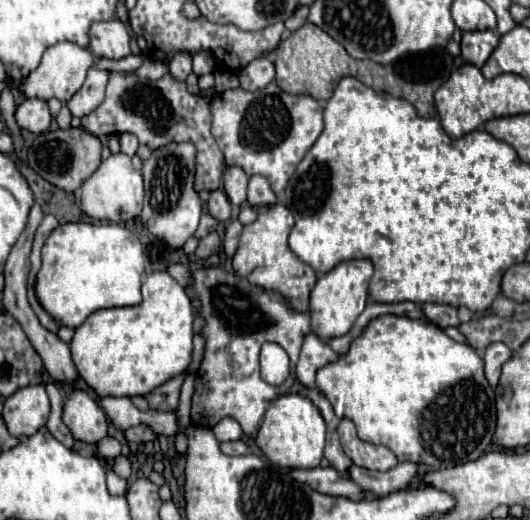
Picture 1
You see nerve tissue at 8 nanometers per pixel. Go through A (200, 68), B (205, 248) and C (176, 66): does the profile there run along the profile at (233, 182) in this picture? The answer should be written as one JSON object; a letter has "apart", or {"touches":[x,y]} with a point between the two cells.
{"A":"apart","B":"apart","C":"apart"}

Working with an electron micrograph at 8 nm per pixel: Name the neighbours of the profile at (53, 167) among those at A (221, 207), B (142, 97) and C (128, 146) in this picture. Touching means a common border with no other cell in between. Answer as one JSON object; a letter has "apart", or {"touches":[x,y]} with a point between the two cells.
{"A":"apart","B":{"touches":[89,132]},"C":"apart"}

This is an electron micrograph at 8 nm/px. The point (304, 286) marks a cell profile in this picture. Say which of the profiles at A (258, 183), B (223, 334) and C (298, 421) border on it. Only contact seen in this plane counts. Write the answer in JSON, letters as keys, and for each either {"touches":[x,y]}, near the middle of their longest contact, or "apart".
{"A":{"touches":[269,206]},"B":{"touches":[269,290]},"C":"apart"}

